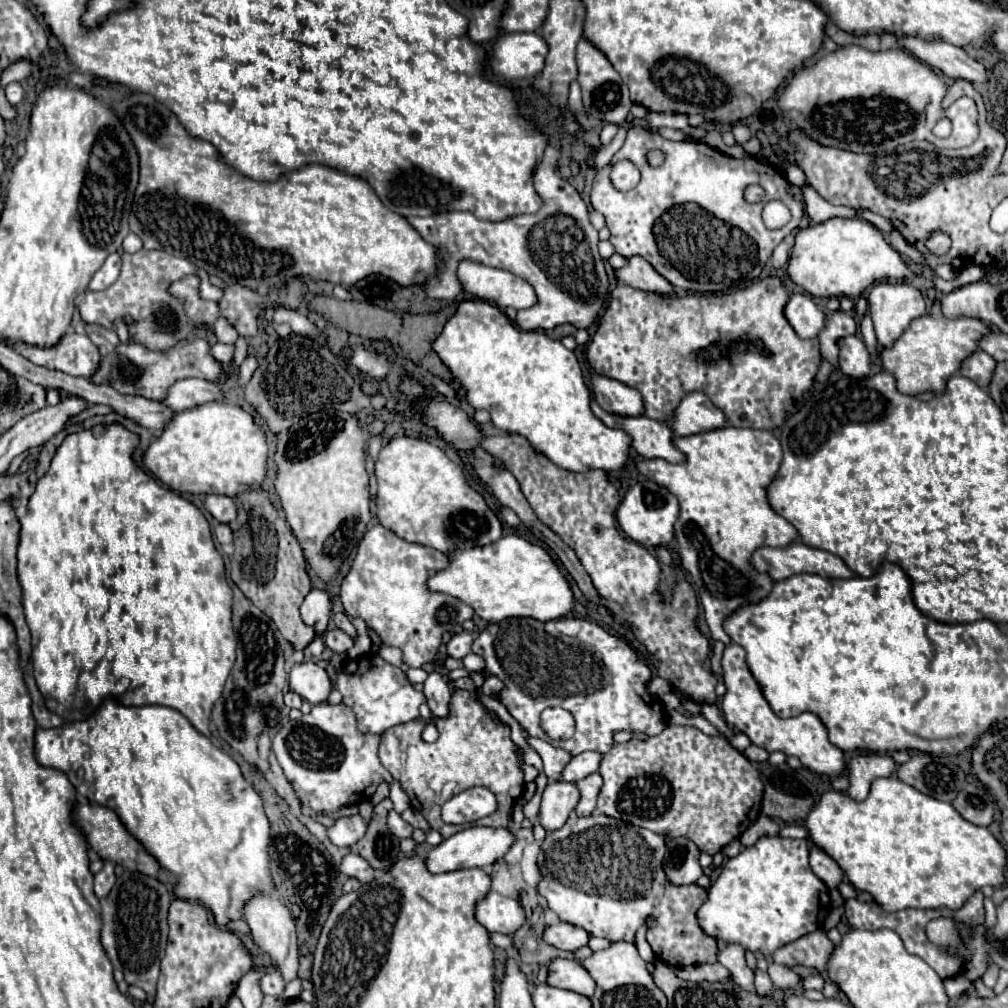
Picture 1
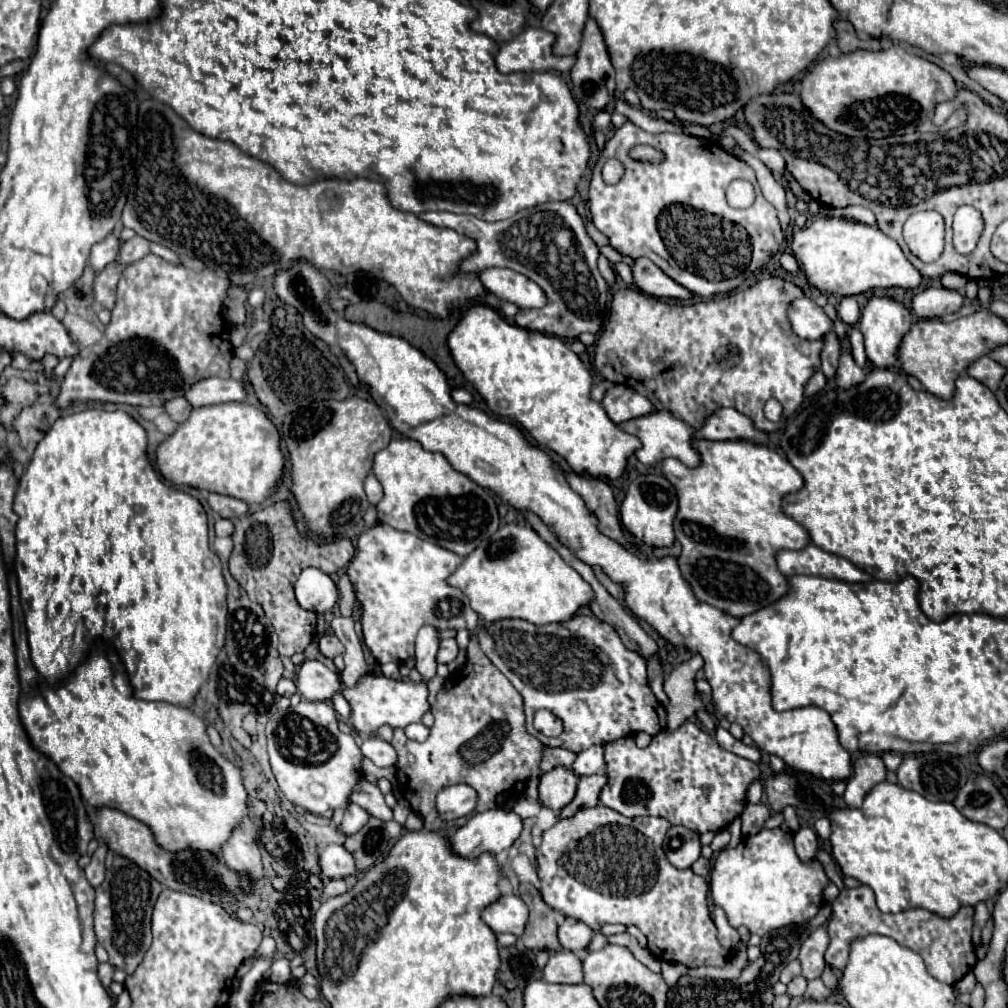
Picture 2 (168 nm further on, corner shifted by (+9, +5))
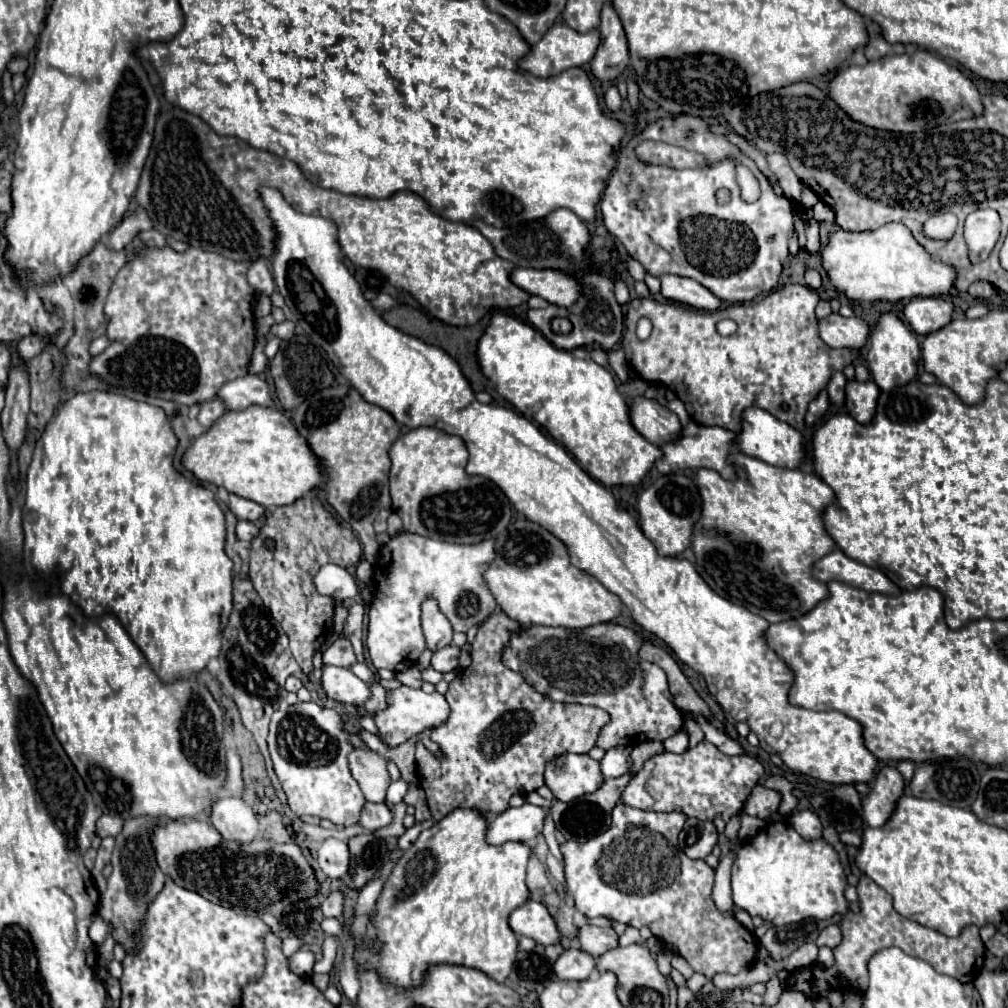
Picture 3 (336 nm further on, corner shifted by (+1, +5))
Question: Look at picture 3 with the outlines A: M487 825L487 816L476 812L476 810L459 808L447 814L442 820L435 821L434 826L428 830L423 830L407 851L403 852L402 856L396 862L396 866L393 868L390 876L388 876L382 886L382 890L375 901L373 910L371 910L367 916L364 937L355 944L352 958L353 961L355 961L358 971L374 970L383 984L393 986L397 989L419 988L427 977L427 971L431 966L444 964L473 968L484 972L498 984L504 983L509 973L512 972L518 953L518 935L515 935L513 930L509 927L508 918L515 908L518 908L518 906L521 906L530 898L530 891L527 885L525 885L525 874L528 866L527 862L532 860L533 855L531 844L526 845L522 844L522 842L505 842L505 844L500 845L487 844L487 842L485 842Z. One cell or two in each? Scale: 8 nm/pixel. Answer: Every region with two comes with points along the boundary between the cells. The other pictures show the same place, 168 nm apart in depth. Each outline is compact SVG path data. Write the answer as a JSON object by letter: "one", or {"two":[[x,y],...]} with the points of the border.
{"A":"one"}

